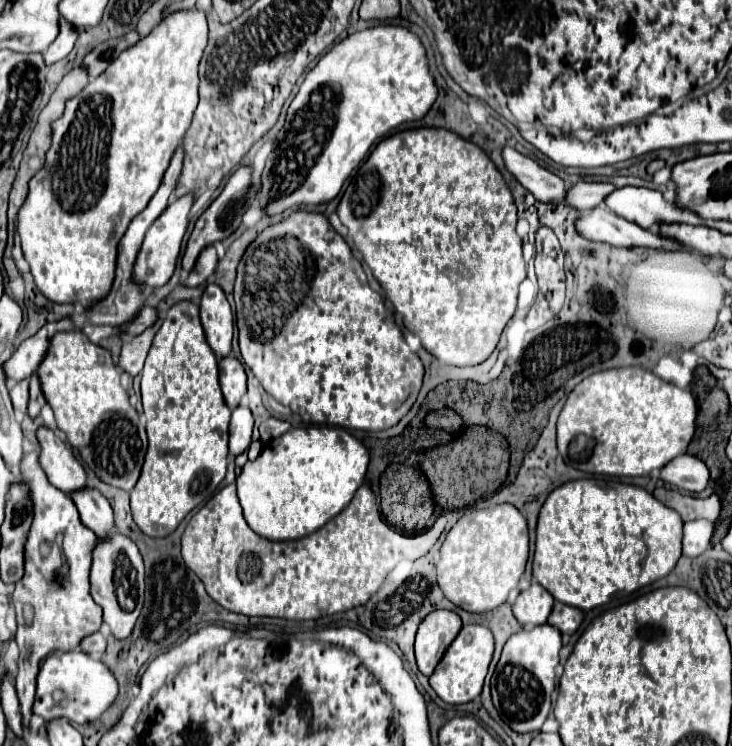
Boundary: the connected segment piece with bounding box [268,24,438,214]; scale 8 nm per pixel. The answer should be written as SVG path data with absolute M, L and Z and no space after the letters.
M378 24L340 40L308 72L288 108L286 126L278 134L278 148L268 158L268 172L274 180L274 196L268 214L280 214L292 206L322 204L336 198L344 180L354 168L358 168L372 144L396 126L424 118L436 98L438 86L428 68L426 48L408 28Z

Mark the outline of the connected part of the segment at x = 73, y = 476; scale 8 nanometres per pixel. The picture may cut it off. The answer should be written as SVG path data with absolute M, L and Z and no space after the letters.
M40 428L38 440L42 446L40 464L52 486L70 494L88 486L88 476L82 464L76 460L72 448L56 438L54 430Z

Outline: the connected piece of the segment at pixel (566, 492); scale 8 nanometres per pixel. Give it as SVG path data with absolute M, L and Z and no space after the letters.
M610 478L572 480L556 488L540 510L536 528L534 578L558 600L580 610L606 604L614 594L630 594L668 576L682 556L682 518L640 486Z

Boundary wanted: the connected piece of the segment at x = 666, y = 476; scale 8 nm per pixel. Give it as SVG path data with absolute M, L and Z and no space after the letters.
M682 454L662 468L660 478L680 490L702 492L710 480L710 470L698 456Z

